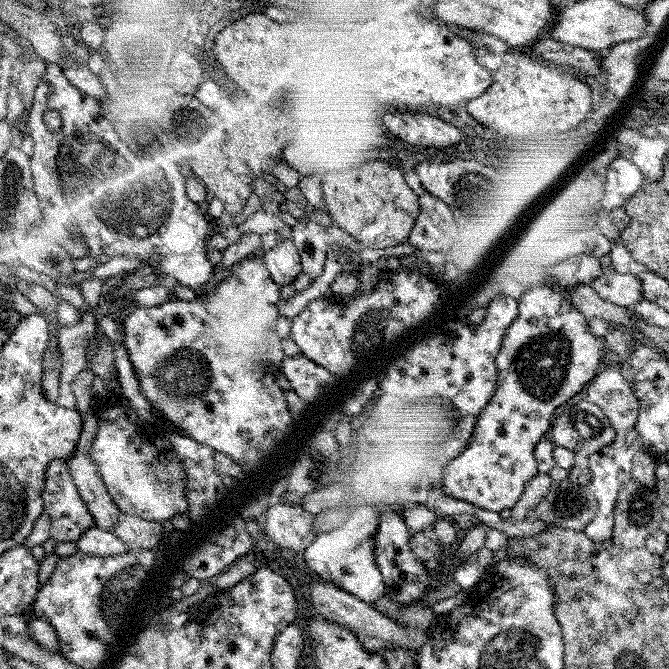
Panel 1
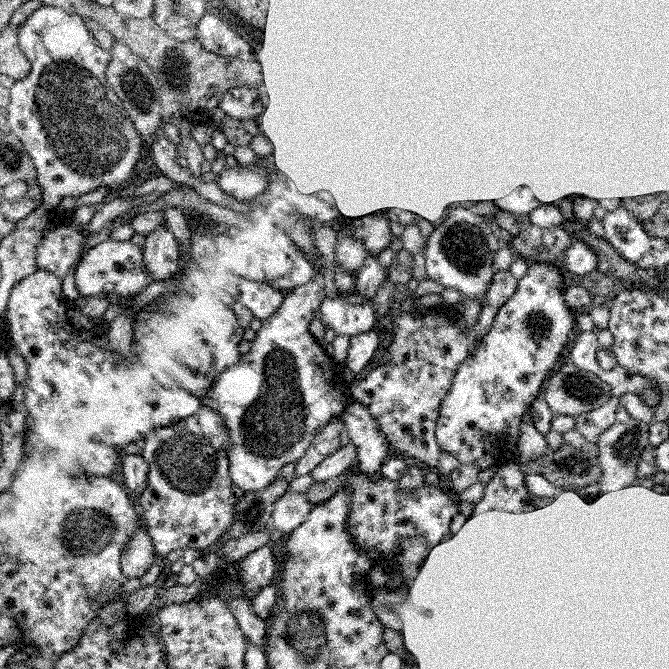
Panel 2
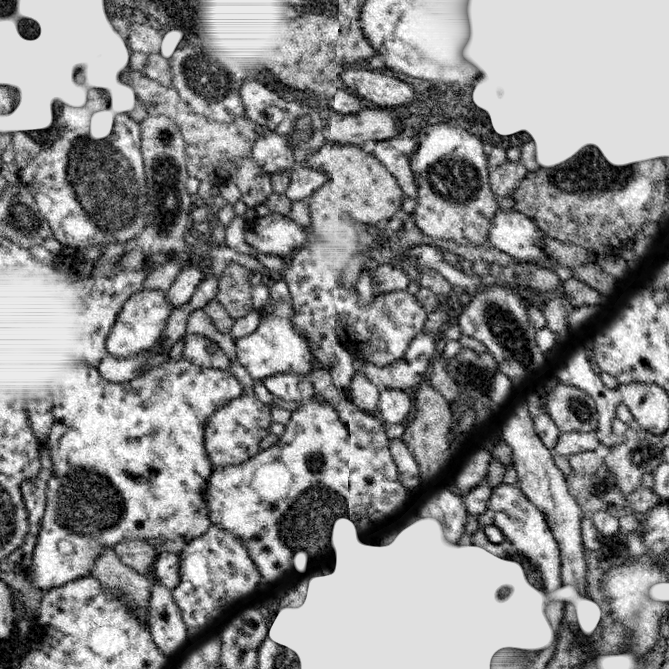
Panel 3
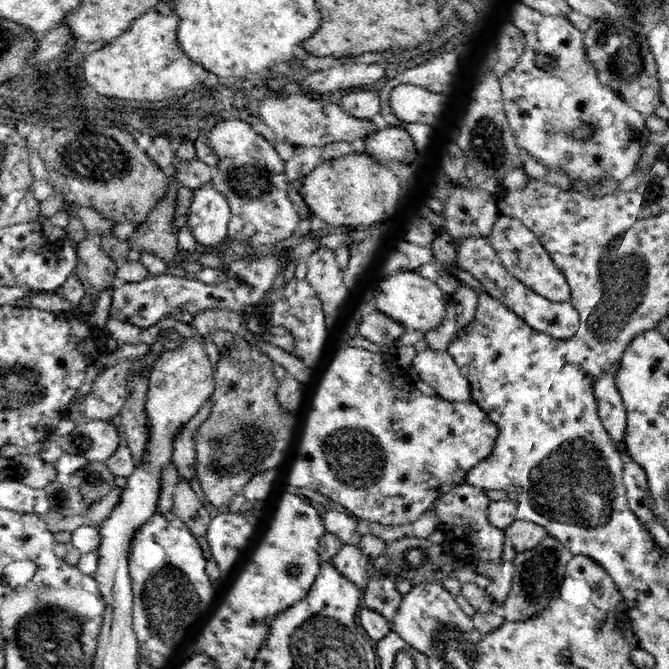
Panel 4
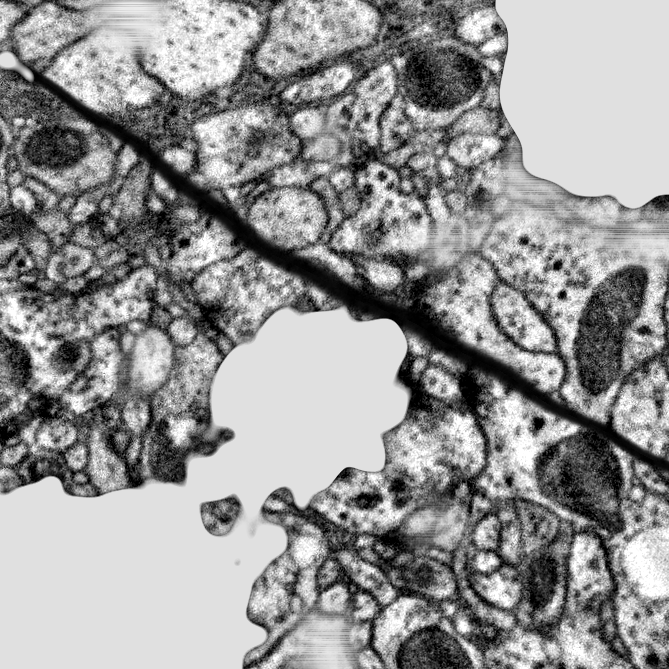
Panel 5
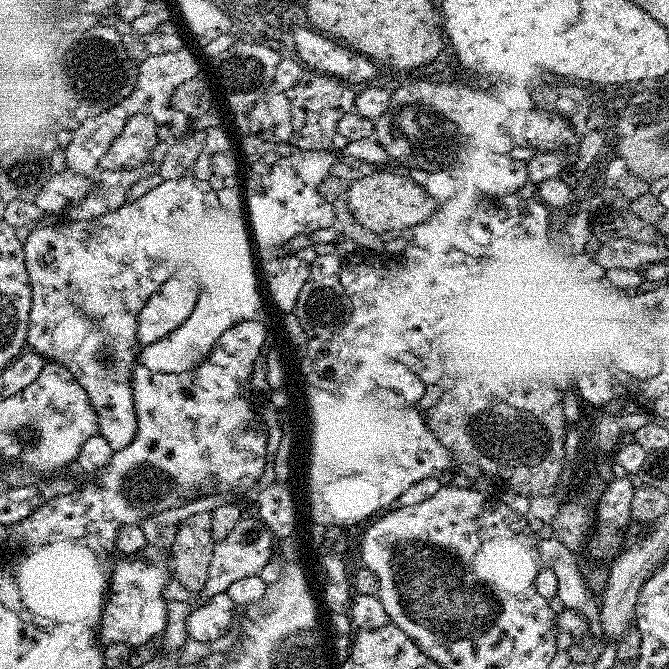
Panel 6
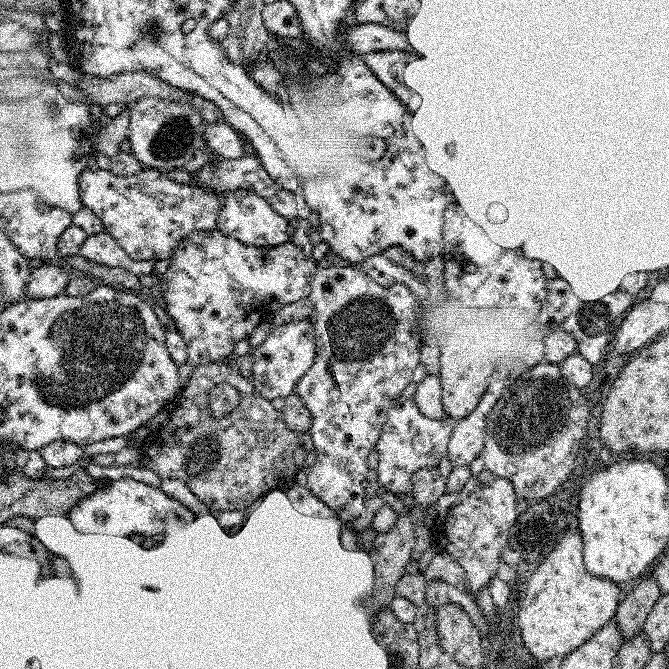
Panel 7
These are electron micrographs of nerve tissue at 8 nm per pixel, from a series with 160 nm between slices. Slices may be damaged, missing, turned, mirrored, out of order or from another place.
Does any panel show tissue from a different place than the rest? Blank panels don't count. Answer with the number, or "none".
none

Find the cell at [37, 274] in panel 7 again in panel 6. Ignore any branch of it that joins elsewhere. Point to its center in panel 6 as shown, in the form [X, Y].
[368, 613]

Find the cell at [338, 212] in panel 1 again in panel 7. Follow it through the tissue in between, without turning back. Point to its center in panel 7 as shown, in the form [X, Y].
[466, 360]

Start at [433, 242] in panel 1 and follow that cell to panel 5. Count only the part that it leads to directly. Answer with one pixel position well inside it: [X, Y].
[302, 174]

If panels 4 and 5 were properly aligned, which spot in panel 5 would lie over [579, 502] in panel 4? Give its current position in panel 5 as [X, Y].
[581, 492]

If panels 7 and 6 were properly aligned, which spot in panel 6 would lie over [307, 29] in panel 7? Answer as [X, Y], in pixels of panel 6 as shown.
[126, 420]

